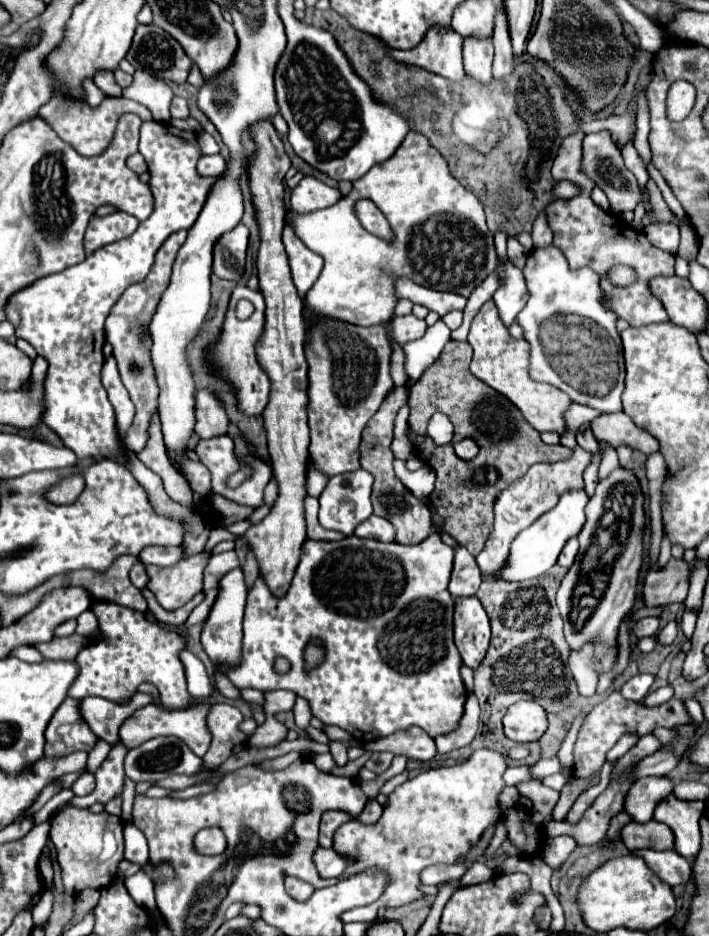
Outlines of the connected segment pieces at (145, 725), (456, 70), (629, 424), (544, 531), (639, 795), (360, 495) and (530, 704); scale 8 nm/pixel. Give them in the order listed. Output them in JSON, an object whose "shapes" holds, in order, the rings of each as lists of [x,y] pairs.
{"shapes":[[[[201,701],[189,709],[181,709],[181,711],[159,711],[157,705],[147,705],[139,711],[135,711],[123,725],[121,725],[121,731],[119,731],[119,737],[121,741],[125,741],[125,745],[131,749],[135,745],[141,745],[143,741],[151,739],[151,737],[157,737],[157,735],[173,735],[173,737],[179,737],[183,743],[187,743],[187,747],[193,749],[195,755],[205,755],[205,751],[209,749],[209,743],[211,743],[211,733],[207,729],[207,713],[211,709],[211,703],[209,701]]],[[[433,25],[423,41],[409,51],[393,51],[391,55],[399,61],[423,67],[431,73],[439,73],[451,81],[461,81],[463,71],[463,55],[461,55],[463,37],[455,33],[451,27]]],[[[611,413],[597,417],[593,421],[593,435],[599,441],[611,443],[613,447],[625,443],[647,455],[659,451],[659,441],[649,431],[635,425],[625,413]]],[[[585,489],[565,491],[559,499],[559,503],[551,511],[541,515],[531,527],[527,527],[525,531],[521,531],[517,535],[517,539],[511,545],[509,561],[507,561],[505,569],[501,571],[501,577],[507,581],[525,581],[525,579],[535,579],[535,577],[547,573],[557,563],[557,557],[559,557],[561,549],[565,547],[565,543],[571,537],[577,537],[579,531],[583,529],[587,501],[589,501],[589,497],[587,497]]],[[[663,775],[663,777],[641,777],[635,781],[625,797],[625,807],[627,813],[639,823],[645,823],[653,817],[655,807],[673,793],[673,781]]],[[[357,469],[351,473],[341,473],[329,479],[325,491],[319,497],[319,523],[325,529],[339,531],[343,535],[353,535],[355,527],[371,517],[373,505],[371,505],[371,485],[373,485],[373,475],[367,473],[365,469]]],[[[517,701],[503,717],[505,735],[517,743],[541,739],[547,729],[547,713],[535,701]]]]}

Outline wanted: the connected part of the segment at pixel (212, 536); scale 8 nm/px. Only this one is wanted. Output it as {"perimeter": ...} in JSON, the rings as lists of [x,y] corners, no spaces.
{"perimeter":[[[220,527],[212,528],[209,534],[209,539],[205,544],[205,551],[210,552],[219,542],[224,540],[236,541],[237,536],[230,533],[228,530]]]}

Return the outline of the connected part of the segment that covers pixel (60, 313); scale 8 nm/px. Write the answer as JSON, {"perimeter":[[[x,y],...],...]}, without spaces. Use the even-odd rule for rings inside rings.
{"perimeter":[[[157,121],[141,125],[139,153],[145,157],[151,173],[149,187],[155,197],[153,215],[141,221],[131,237],[101,247],[75,267],[35,281],[35,285],[15,293],[7,305],[9,315],[13,315],[9,321],[15,325],[15,337],[29,341],[37,355],[45,357],[49,363],[45,379],[47,411],[43,421],[61,437],[63,445],[69,447],[77,459],[93,455],[111,457],[111,453],[119,453],[113,407],[99,377],[105,361],[103,323],[121,293],[147,277],[153,255],[161,243],[171,233],[193,227],[215,181],[215,177],[201,177],[195,169],[201,157],[195,137],[189,137],[191,133],[185,137],[181,133],[177,137],[171,129],[169,123]]]}

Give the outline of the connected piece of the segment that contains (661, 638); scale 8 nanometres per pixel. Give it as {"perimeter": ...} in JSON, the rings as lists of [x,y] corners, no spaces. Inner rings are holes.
{"perimeter":[[[669,621],[669,623],[663,627],[663,631],[657,635],[657,641],[663,643],[663,645],[671,645],[671,643],[677,639],[677,631],[679,631],[677,621]]]}

